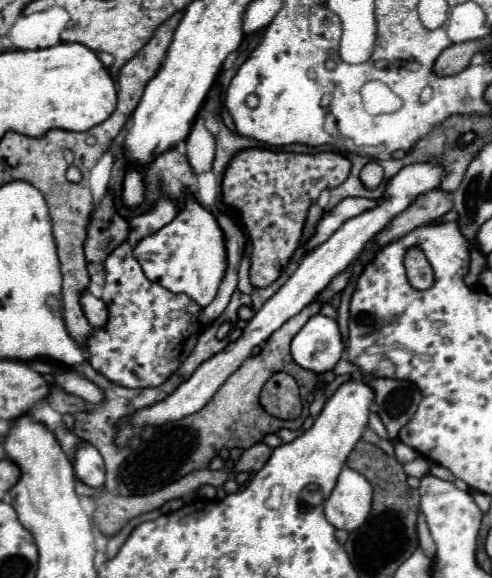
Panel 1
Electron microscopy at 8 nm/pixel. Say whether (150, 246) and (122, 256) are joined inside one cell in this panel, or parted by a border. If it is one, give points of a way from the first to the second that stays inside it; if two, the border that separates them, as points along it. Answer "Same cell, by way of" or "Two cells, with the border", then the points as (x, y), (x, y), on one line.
Two cells, with the border (168, 225), (158, 230), (155, 234), (141, 239), (137, 243), (136, 248), (134, 248), (134, 256), (140, 263), (144, 274), (148, 277)

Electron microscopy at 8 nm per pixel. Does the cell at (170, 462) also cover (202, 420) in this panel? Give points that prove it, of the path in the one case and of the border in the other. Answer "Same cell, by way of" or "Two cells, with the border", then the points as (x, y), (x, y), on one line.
Same cell, by way of (185, 440)

